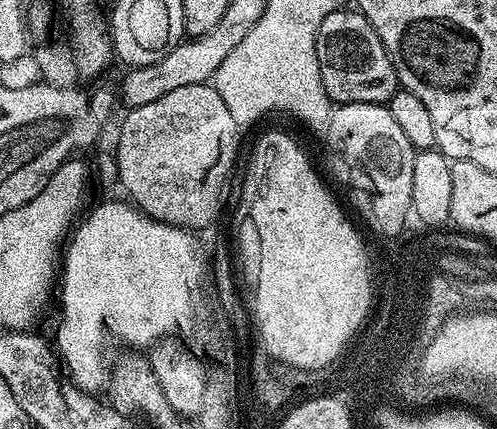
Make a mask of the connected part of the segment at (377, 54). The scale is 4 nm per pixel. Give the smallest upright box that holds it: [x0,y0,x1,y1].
[316,10,398,104]

